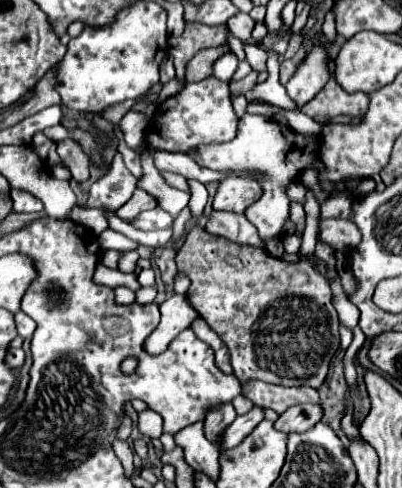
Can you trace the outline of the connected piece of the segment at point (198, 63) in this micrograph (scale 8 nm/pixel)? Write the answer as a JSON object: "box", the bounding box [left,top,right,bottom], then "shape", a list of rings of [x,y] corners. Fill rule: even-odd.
{"box":[186,45,232,83],"shape":[[[220,45],[220,49],[202,49],[202,51],[198,51],[186,67],[186,81],[196,83],[196,81],[202,81],[202,79],[210,77],[216,59],[230,53],[230,51],[232,49],[228,45]]]}

